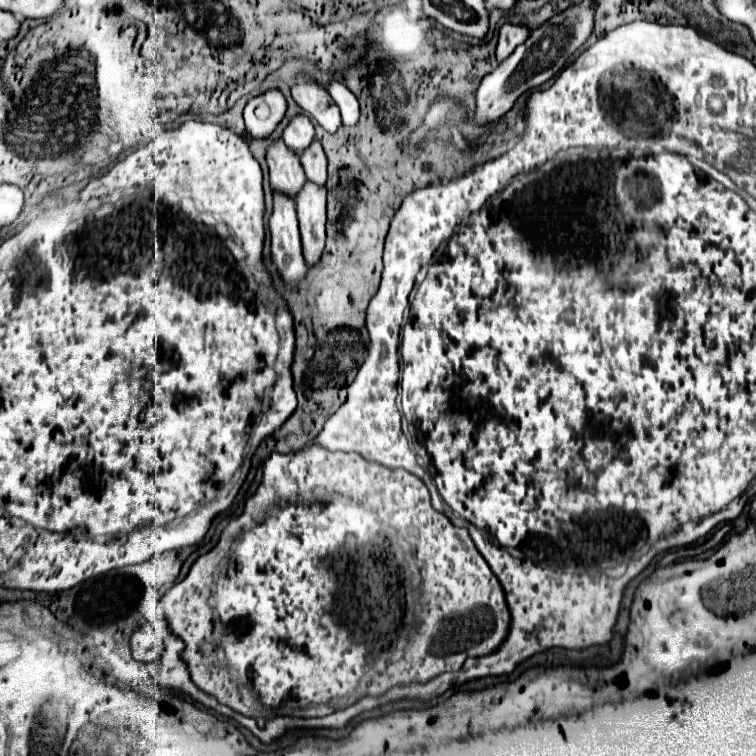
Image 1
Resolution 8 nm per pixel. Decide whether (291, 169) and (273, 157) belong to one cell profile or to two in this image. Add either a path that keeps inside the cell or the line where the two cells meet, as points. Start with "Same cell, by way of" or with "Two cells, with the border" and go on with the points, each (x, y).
Same cell, by way of (284, 159)

